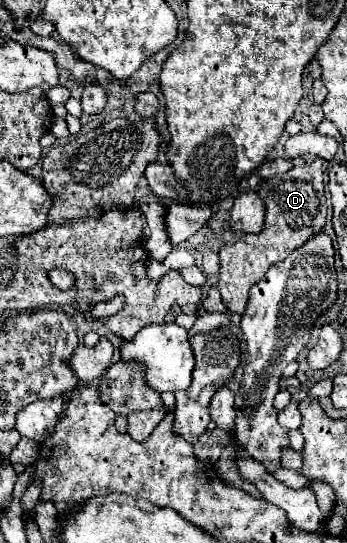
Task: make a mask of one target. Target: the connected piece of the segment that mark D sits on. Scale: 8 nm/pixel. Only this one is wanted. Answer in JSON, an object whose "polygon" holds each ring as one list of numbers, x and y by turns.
{"polygon":[[314,158,310,164,292,166,288,172,278,174,274,178,262,180,258,196,264,200,266,206,266,220,260,234,248,234,240,238,232,246,224,246,220,250,220,276,218,276,218,290,222,294,222,302,232,312,242,314,248,290,264,278,270,266,282,262,292,250,302,246,308,238,318,234,326,222,326,198,324,198,324,184,322,174,326,170,326,160]]}

